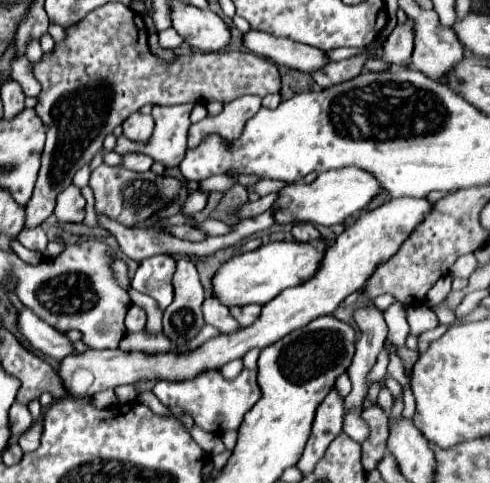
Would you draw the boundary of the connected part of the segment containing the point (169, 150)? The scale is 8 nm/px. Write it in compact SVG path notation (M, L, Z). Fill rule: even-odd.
M180 104L180 106L154 106L154 132L148 142L134 142L126 136L118 138L114 152L142 152L152 156L156 162L166 164L168 168L178 166L180 158L184 158L186 150L186 136L190 128L190 112L194 104Z

